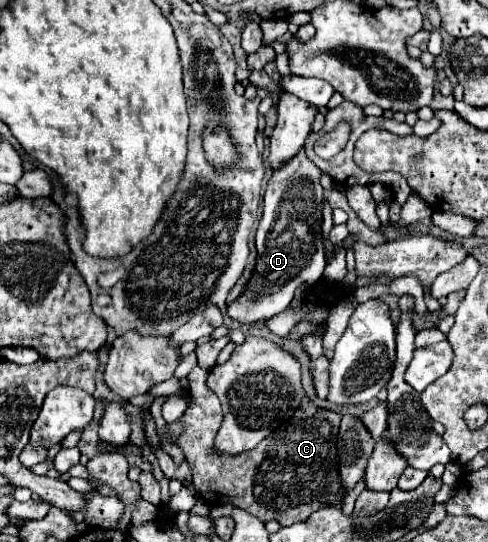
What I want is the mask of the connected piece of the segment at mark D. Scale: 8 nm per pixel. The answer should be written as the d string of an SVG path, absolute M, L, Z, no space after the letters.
M301 150L293 162L281 166L281 170L277 170L277 174L273 174L267 182L261 204L261 220L255 232L255 268L241 296L227 304L229 318L241 324L269 320L291 304L299 286L311 286L323 276L327 260L321 238L323 188L319 184L319 174L321 170L311 166L309 158Z

